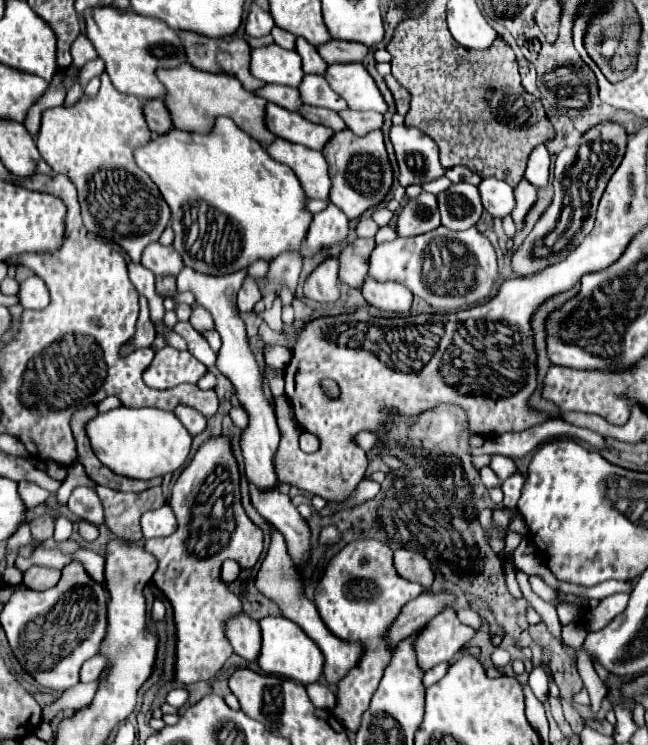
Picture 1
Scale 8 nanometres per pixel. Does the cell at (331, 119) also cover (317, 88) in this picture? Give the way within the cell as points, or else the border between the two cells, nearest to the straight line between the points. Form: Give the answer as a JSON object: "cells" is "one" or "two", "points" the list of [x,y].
{"cells":"two","points":[[303,104],[317,106],[320,108],[327,108],[333,110],[334,112],[340,113]]}

